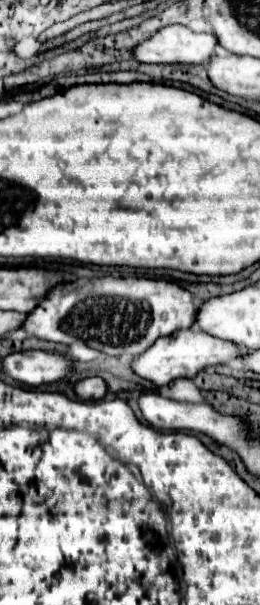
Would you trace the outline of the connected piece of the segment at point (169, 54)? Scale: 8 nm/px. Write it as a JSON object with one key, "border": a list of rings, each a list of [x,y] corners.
{"border":[[[166,26],[134,48],[134,58],[146,64],[206,64],[216,54],[214,34],[192,32],[186,26]]]}

